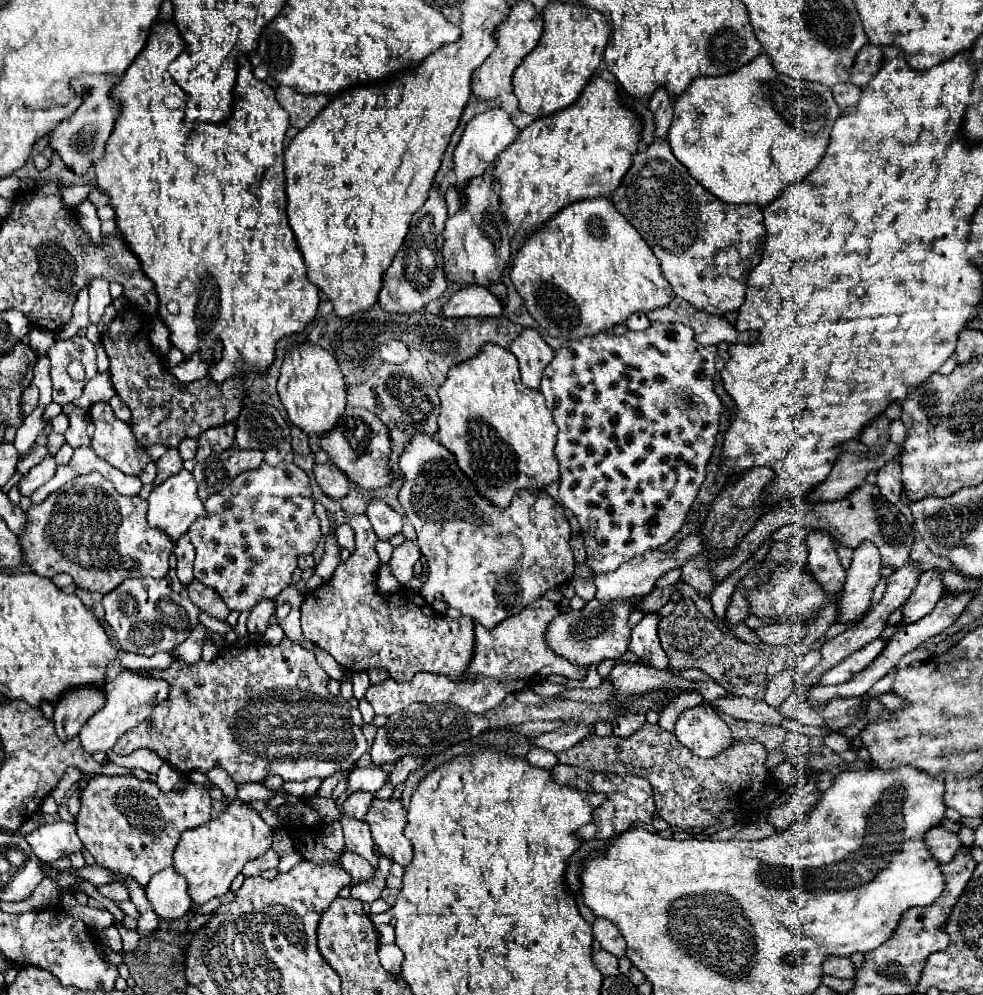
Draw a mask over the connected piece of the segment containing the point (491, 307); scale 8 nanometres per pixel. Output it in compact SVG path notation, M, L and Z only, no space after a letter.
M470 285L450 295L442 307L442 317L500 317L504 305L486 287Z

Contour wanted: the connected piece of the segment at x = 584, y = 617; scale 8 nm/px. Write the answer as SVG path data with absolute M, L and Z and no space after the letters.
M592 599L580 611L562 611L558 617L554 617L554 621L550 621L550 625L546 629L546 645L548 645L548 649L552 649L560 657L566 657L570 663L580 665L580 667L588 667L588 665L600 663L604 659L614 659L616 661L628 649L628 641L630 641L628 615L630 615L630 609L632 609L634 601L638 601L638 599L632 599L632 601L614 601L614 603L608 603L608 605L602 605L602 603Z

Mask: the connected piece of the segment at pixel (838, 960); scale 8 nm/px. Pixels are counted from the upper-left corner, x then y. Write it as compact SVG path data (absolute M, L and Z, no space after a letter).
M828 957L822 965L824 975L832 975L838 979L852 979L854 977L854 965L850 959L846 957Z

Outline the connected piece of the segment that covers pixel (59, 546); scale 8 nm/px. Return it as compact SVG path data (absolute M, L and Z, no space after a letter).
M100 473L78 475L74 481L66 483L60 491L54 491L46 497L42 505L32 505L26 511L28 529L20 537L26 563L30 569L42 577L54 577L56 573L68 573L74 577L74 583L82 589L96 591L100 595L110 593L128 577L166 577L168 575L168 557L174 549L170 537L158 529L150 529L146 521L146 501L136 497L120 495L114 485L104 479Z

